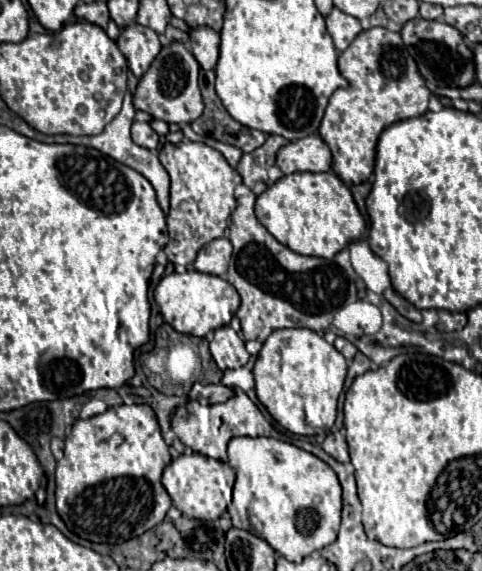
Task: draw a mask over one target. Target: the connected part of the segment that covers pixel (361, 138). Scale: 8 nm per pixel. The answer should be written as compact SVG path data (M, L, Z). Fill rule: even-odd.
M386 28L360 32L338 56L338 70L348 80L348 88L340 88L330 96L318 134L332 152L332 170L346 186L352 186L372 176L374 148L382 130L398 120L422 116L428 110L432 94L408 54L400 32Z

